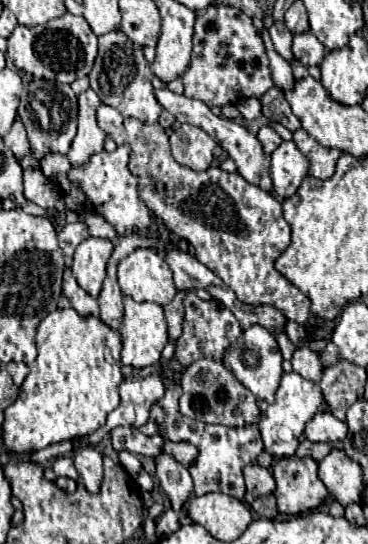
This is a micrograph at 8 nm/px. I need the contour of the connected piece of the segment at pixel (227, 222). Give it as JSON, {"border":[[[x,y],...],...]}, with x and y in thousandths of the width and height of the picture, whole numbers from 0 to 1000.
{"border":[[[269,193],[264,226],[285,241],[285,248],[302,252],[318,267],[356,270],[356,289],[351,289],[345,307],[372,325],[378,366],[399,377],[399,384],[416,395],[443,403],[448,417],[465,428],[508,439],[530,454],[530,472],[552,487],[568,487],[568,494],[579,494],[579,502],[601,509],[639,535],[649,553],[666,553],[677,561],[742,561],[764,568],[774,583],[785,583],[785,590],[813,594],[813,597],[856,594],[856,583],[840,575],[840,550],[747,494],[747,476],[780,458],[791,443],[791,417],[769,403],[764,373],[736,355],[726,355],[720,347],[698,340],[671,336],[644,314],[617,318],[590,303],[546,318],[492,307],[470,292],[465,274],[459,274],[459,252],[448,248],[448,237],[432,226],[394,230],[372,219],[334,215],[329,208],[318,208],[318,200],[296,193]]]}

